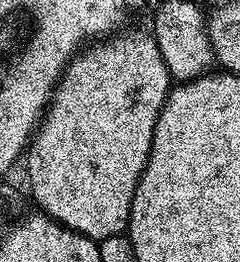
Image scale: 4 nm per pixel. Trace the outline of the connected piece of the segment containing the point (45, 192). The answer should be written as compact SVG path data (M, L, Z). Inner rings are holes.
M148 32L133 33L130 37L114 36L106 40L102 49L86 48L84 52L73 58L60 81L57 82L56 89L53 90L53 100L49 102L49 107L41 119L37 132L27 150L27 161L29 157L29 189L33 192L33 197L37 200L36 205L40 212L65 225L71 231L75 231L84 237L90 237L93 241L100 243L111 235L122 235L126 232L129 216L131 215L131 203L135 199L135 187L147 167L147 159L151 155L151 143L155 135L155 123L161 114L161 108L165 106L165 100L169 97L171 88L171 78L167 63L163 63L163 55L157 46L157 40Z

